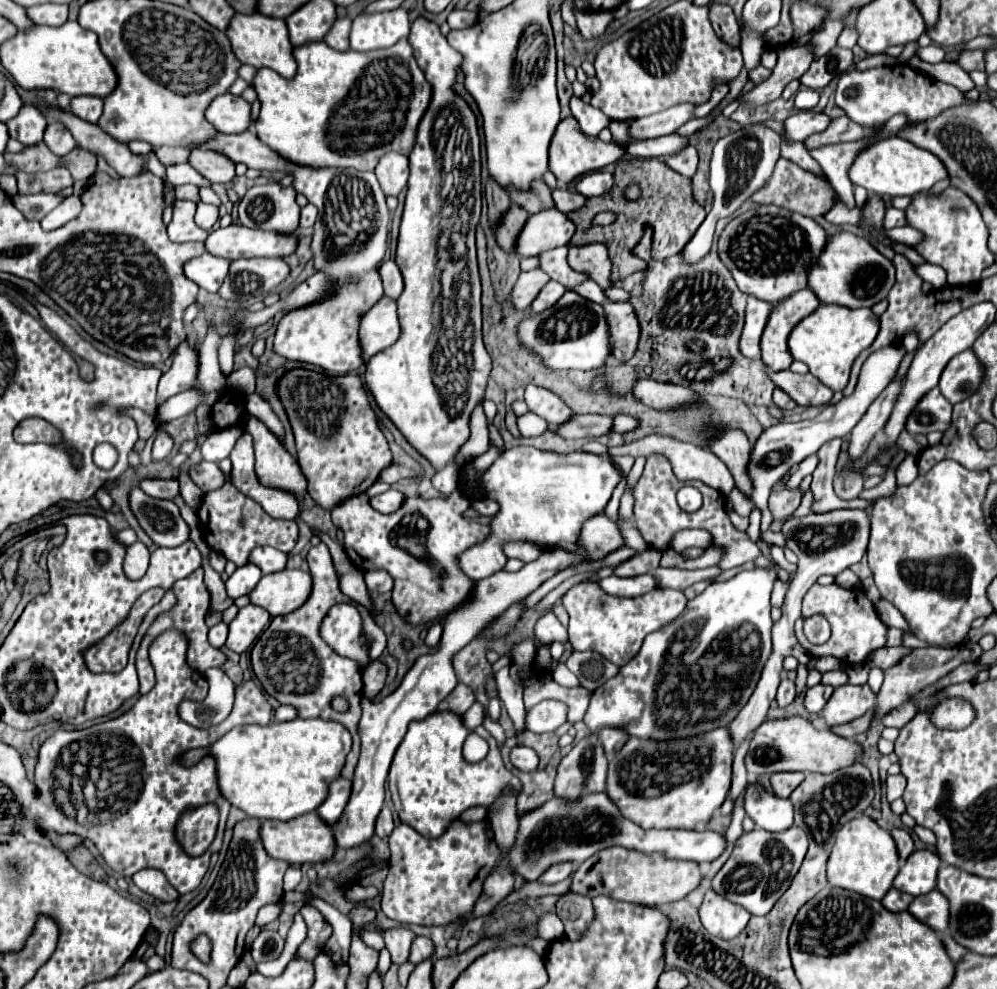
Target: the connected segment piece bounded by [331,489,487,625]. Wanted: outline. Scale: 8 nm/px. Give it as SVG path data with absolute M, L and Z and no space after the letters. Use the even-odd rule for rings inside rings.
M457 489L455 493L451 493L447 497L433 497L429 501L421 499L421 497L407 497L403 501L401 509L397 509L395 513L389 513L389 515L383 515L383 513L375 511L369 505L369 497L365 493L361 493L361 495L349 497L347 501L341 501L333 509L331 517L333 517L333 523L339 529L343 529L343 533L345 533L345 553L351 559L351 563L359 571L367 571L367 569L385 569L385 571L389 571L395 579L393 605L395 605L397 613L403 619L407 619L411 625L421 625L421 623L433 621L437 617L445 617L449 611L453 611L461 603L465 603L469 593L471 593L473 581L467 579L461 569L457 569L457 555L473 545L471 539L487 539L487 525L465 519L463 512L469 507L470 501ZM419 515L429 521L427 535L421 537L421 539L417 537L417 531L415 531L415 521L417 521Z

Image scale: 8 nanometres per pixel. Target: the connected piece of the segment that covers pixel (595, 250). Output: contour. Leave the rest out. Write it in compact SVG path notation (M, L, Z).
M601 243L585 245L585 247L571 247L569 249L569 265L575 271L587 273L599 287L611 287L611 261L607 255L607 247Z

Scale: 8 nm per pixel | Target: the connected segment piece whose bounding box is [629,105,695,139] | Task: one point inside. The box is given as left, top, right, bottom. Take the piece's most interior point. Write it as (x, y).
(668, 121)

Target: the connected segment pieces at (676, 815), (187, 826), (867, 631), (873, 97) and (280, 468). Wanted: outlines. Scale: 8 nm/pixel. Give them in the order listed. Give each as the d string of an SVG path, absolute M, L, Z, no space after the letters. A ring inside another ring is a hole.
M729 727L711 729L699 733L699 737L687 737L687 741L643 741L639 737L629 737L629 741L609 759L607 773L607 797L619 805L623 817L635 821L641 829L695 829L697 825L709 823L715 809L727 797L731 787L731 763L735 745L729 735Z
M203 805L189 813L183 813L179 819L177 839L191 855L201 855L213 841L217 833L219 811L215 805Z
M815 583L803 599L803 615L795 623L795 635L797 635L797 641L801 643L801 647L805 647L807 653L811 653L813 657L831 655L831 657L837 657L839 661L843 661L845 665L853 665L853 663L865 663L873 651L885 647L887 625L877 617L877 611L875 611L873 603L867 599L867 595L863 593L863 589L859 595L859 591L843 589L835 583L833 585ZM813 615L823 615L831 625L831 637L823 645L813 645L803 633L803 619L813 617Z
M891 65L891 67L873 67L865 71L853 67L847 73L843 73L837 83L835 103L847 113L849 119L857 121L859 125L877 127L897 113L905 113L909 117L909 123L915 123L937 117L941 111L969 101L953 85L927 77L911 69L909 65Z
M255 417L245 419L245 431L253 435L255 443L255 471L263 485L285 489L301 499L307 493L307 479L299 463L285 451L281 441Z

